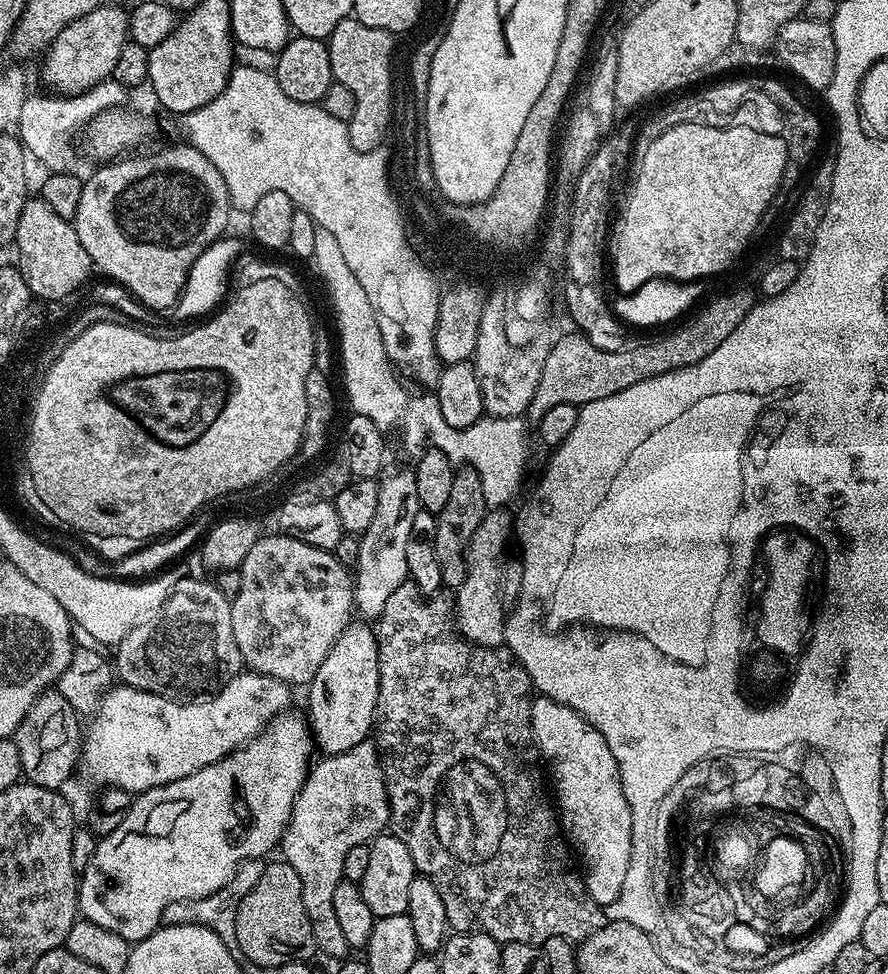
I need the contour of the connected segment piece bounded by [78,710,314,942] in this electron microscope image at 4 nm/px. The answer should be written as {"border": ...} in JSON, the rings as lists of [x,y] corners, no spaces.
{"border":[[[292,710],[281,712],[268,723],[263,732],[259,732],[254,739],[243,744],[235,752],[231,752],[229,756],[223,756],[218,762],[214,762],[186,778],[178,778],[178,782],[170,782],[166,786],[158,786],[149,792],[139,793],[133,799],[126,818],[122,818],[122,822],[118,825],[118,830],[114,830],[108,836],[99,837],[96,841],[94,858],[90,858],[90,862],[84,867],[78,880],[79,915],[83,919],[94,922],[94,926],[102,926],[102,930],[110,930],[110,934],[116,934],[126,941],[145,940],[149,934],[161,927],[160,915],[162,910],[166,910],[166,906],[170,906],[174,902],[214,894],[218,890],[222,890],[222,886],[226,886],[234,878],[236,871],[248,860],[267,857],[267,852],[271,848],[275,849],[284,836],[286,826],[290,822],[290,814],[294,810],[294,802],[298,798],[300,787],[304,785],[304,780],[308,777],[310,761],[313,759],[314,741],[307,719],[303,715],[295,716],[294,712]]]}

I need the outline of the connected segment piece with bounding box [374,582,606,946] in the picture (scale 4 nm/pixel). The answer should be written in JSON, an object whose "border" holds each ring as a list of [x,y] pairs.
{"border":[[[405,582],[402,586],[398,586],[398,590],[394,590],[394,594],[390,594],[390,598],[386,598],[386,606],[382,606],[382,614],[374,628],[380,663],[380,689],[376,703],[380,737],[375,737],[374,743],[380,753],[380,762],[384,770],[384,785],[388,787],[391,835],[406,842],[410,850],[410,858],[414,858],[417,873],[430,878],[430,882],[434,882],[434,890],[442,894],[449,929],[456,932],[481,932],[490,938],[499,940],[501,945],[522,942],[541,946],[548,938],[553,937],[564,938],[571,942],[583,942],[606,923],[606,912],[601,905],[594,902],[594,898],[590,898],[581,873],[577,869],[576,872],[572,869],[573,857],[562,835],[553,801],[549,793],[548,796],[544,793],[544,784],[540,781],[542,768],[538,763],[536,741],[532,738],[532,702],[534,699],[532,680],[520,665],[520,661],[508,651],[507,647],[479,648],[477,644],[469,644],[467,640],[461,638],[450,619],[449,605],[447,608],[438,599],[425,599],[416,585]]]}

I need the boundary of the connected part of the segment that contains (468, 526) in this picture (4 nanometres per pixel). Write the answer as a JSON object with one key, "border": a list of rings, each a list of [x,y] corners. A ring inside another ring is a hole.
{"border":[[[467,466],[457,467],[454,471],[454,483],[450,486],[450,499],[436,516],[436,534],[431,538],[436,561],[441,567],[441,582],[445,589],[455,590],[466,582],[466,562],[464,551],[468,549],[478,522],[482,522],[484,513],[489,511],[490,500],[482,494],[482,482],[476,470]]]}

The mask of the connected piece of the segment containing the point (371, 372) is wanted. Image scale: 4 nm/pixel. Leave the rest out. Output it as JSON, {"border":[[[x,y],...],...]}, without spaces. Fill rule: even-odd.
{"border":[[[317,228],[314,254],[311,263],[316,264],[324,279],[324,288],[332,299],[332,312],[336,315],[336,332],[340,335],[340,364],[344,367],[344,388],[348,391],[351,411],[357,416],[373,416],[374,406],[384,406],[393,400],[396,393],[398,373],[392,366],[386,350],[382,346],[382,330],[378,330],[378,318],[366,290],[362,290],[358,278],[346,266],[342,249],[330,230]],[[396,384],[396,385],[395,385]]]}

